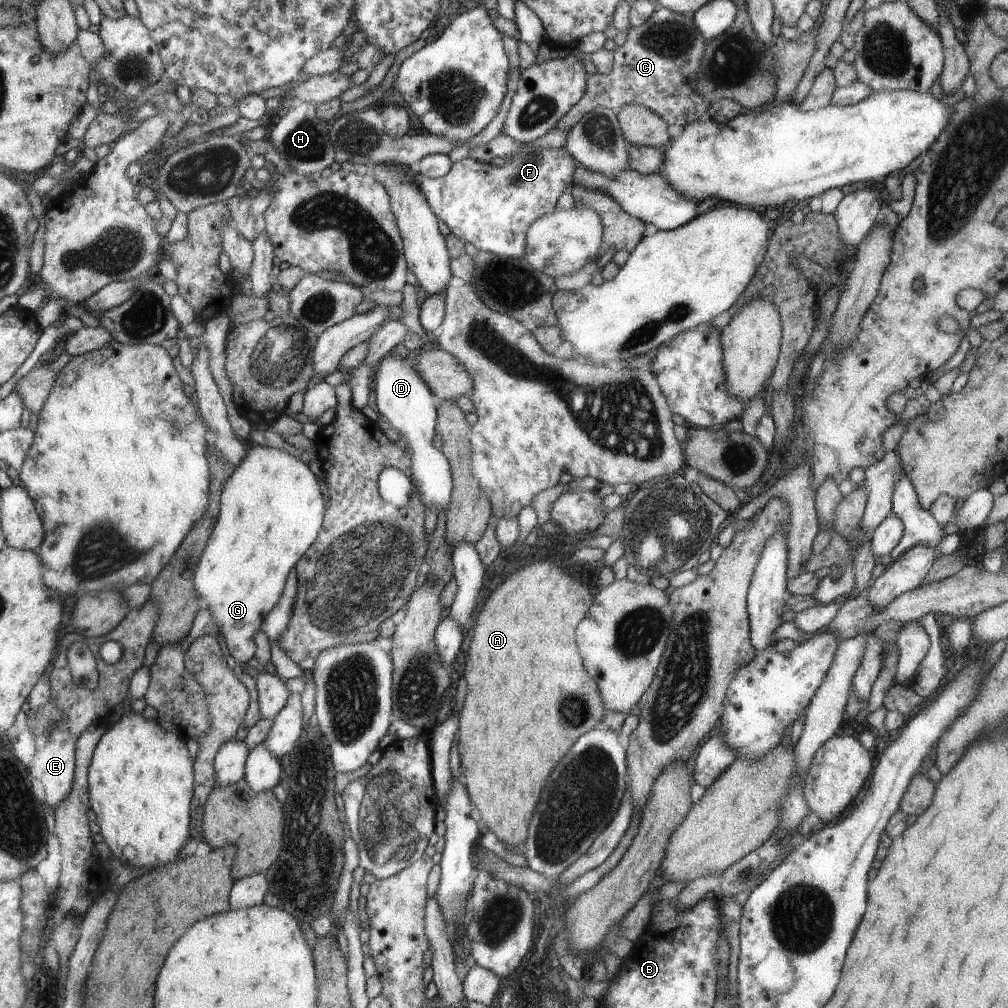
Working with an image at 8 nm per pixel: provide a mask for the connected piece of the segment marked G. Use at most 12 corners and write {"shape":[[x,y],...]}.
{"shape":[[254,445],[193,573],[231,656],[316,540],[319,482]]}

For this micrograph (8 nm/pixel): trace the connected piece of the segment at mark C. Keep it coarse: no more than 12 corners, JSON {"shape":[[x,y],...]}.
{"shape":[[658,7],[555,127],[595,107],[704,118],[705,50],[692,14]]}

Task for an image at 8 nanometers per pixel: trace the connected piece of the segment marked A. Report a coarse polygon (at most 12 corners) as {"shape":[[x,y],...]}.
{"shape":[[509,574],[465,647],[459,772],[512,852],[603,714],[587,585]]}

